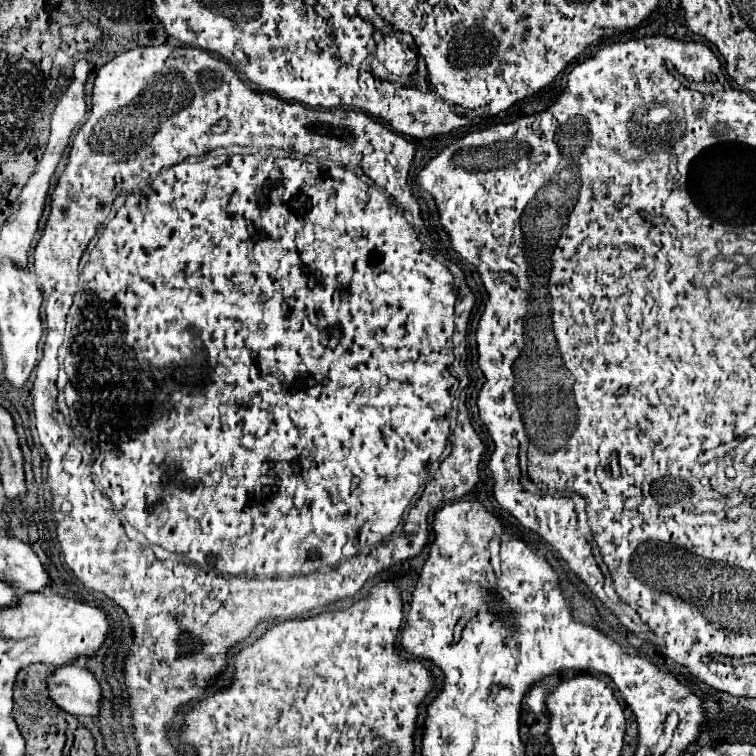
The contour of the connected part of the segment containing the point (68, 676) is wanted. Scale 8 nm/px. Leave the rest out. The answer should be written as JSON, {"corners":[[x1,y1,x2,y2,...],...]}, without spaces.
{"corners":[[77,665,55,667,47,677,49,699,71,715,89,715,95,717,99,713,101,687,95,675]]}

